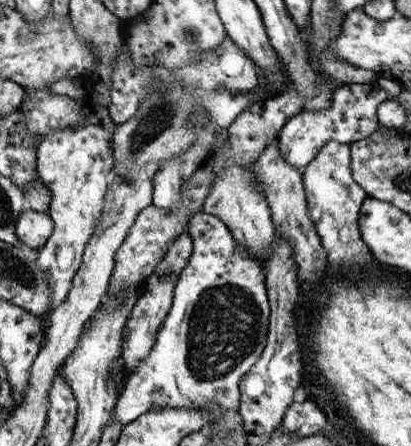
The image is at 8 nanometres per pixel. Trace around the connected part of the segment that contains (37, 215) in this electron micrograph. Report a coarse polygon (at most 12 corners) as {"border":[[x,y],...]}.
{"border":[[25,210],[18,216],[19,245],[39,250],[55,230],[46,212]]}

